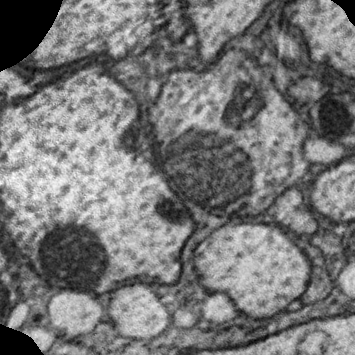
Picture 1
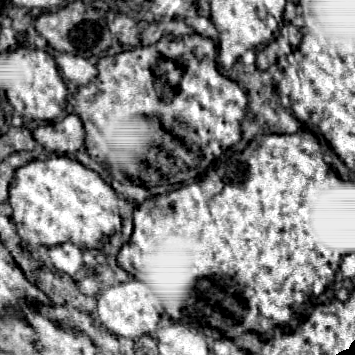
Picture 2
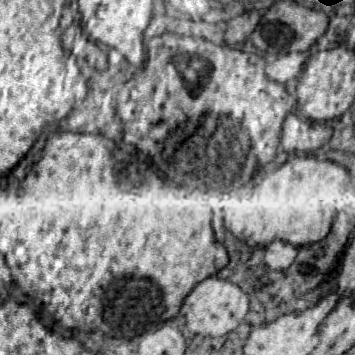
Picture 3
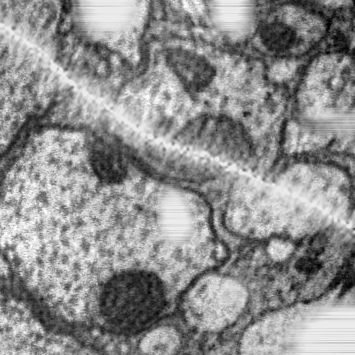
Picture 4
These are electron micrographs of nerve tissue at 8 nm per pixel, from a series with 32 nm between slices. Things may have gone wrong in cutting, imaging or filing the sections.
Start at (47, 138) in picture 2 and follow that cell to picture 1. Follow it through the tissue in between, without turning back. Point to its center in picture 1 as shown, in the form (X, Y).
(291, 214)

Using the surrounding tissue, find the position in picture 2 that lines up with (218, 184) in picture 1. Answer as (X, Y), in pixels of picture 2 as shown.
(140, 158)

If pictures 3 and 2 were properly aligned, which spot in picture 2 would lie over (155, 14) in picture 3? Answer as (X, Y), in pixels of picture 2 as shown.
(208, 14)

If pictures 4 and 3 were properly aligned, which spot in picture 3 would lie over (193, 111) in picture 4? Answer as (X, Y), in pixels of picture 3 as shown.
(193, 106)

